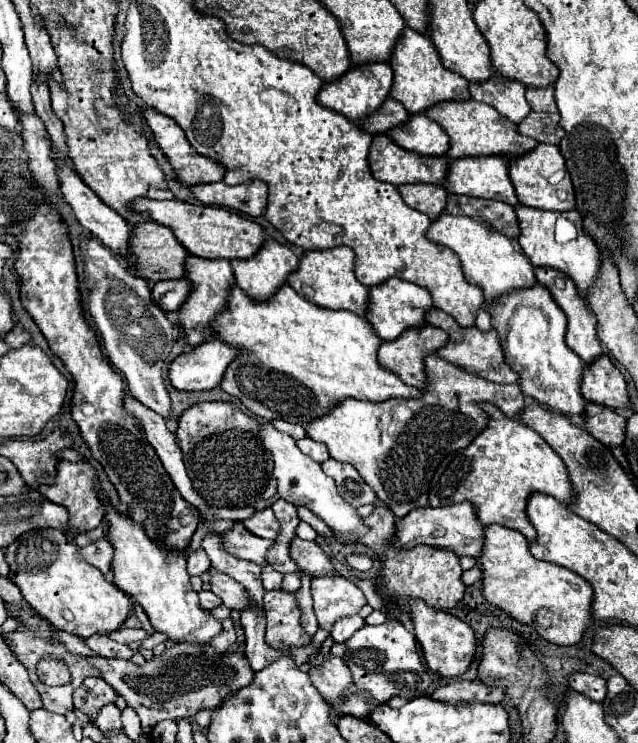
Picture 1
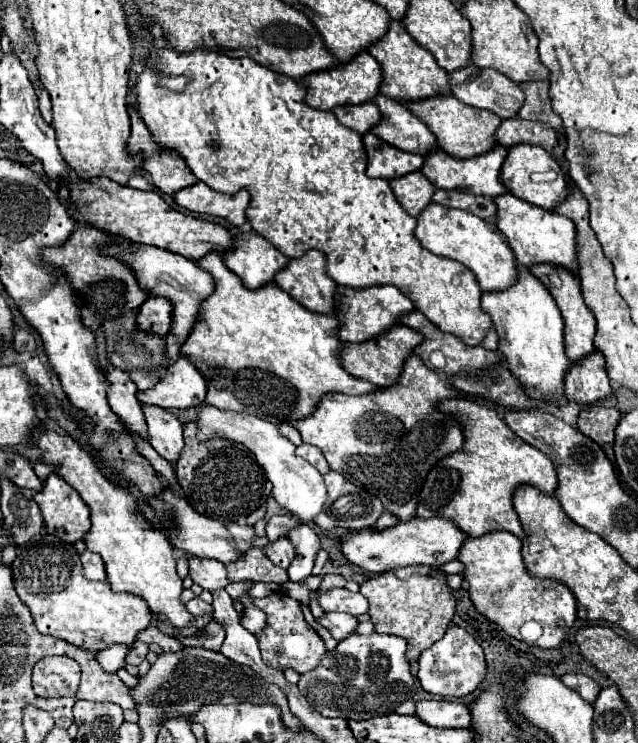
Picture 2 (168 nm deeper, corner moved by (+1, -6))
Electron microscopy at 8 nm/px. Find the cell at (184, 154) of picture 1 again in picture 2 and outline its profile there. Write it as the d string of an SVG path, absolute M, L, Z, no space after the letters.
M132 105L128 107L128 113L132 119L132 133L128 137L126 149L132 155L136 153L142 155L142 171L150 175L148 181L162 193L170 193L170 195L196 183L198 179L190 173L184 159L180 159L176 153L162 149L150 137L150 131L146 129L144 121L140 119L138 111Z

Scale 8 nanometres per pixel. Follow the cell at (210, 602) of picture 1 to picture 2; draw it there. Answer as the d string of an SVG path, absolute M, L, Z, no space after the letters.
M194 597L192 601L186 603L186 609L192 613L192 615L210 615L212 613L212 605L204 603L200 597Z

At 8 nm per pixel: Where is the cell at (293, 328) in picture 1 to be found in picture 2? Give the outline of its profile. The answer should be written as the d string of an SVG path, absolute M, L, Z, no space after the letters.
M212 251L212 253L206 255L206 257L202 257L200 261L196 261L196 265L198 265L200 269L208 271L208 273L214 277L214 291L212 291L212 295L206 297L204 303L201 304L199 318L202 321L196 321L196 323L194 323L192 333L188 335L188 339L186 339L186 343L182 345L180 353L182 353L184 357L188 357L190 363L192 363L192 365L202 373L202 377L206 379L206 385L208 385L206 401L208 401L210 405L216 405L216 407L220 407L220 409L228 409L228 411L248 411L250 415L260 415L260 419L268 419L270 423L280 425L280 423L294 423L294 421L306 417L306 415L310 415L310 413L316 409L316 403L320 401L320 397L326 395L326 393L364 395L364 393L376 391L376 387L374 387L372 383L362 381L362 379L356 379L356 377L348 375L348 373L342 369L342 365L340 365L340 361L338 361L338 357L340 357L340 351L338 351L338 349L340 349L340 343L342 343L342 341L334 335L336 329L338 329L338 319L336 319L334 315L320 315L320 313L312 313L312 311L308 311L306 307L302 307L300 303L296 303L288 293L284 293L282 289L278 289L276 283L266 283L264 287L254 289L254 291L252 291L252 289L246 289L244 283L242 283L242 281L240 281L240 279L238 279L238 277L236 277L226 265L224 265L222 257L220 257L216 251Z

